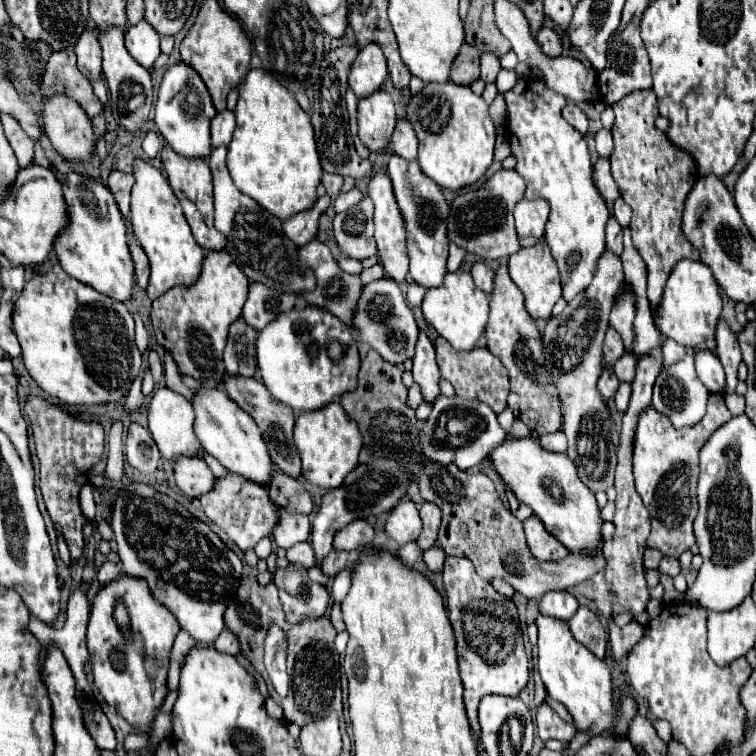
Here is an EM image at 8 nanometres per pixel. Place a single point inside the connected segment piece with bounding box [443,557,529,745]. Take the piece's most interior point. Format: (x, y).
(492, 659)

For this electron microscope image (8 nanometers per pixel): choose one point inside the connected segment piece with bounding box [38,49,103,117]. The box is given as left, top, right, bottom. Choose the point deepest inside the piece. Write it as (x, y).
(61, 76)

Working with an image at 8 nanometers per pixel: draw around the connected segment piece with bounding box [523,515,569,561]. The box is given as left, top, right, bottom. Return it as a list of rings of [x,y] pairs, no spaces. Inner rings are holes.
[[[535,515],[525,519],[523,527],[525,527],[527,543],[529,543],[529,547],[531,547],[531,551],[535,553],[537,559],[541,559],[541,561],[551,561],[551,559],[559,561],[559,559],[569,555],[567,547],[563,547],[551,533],[547,533],[545,525],[539,523]]]

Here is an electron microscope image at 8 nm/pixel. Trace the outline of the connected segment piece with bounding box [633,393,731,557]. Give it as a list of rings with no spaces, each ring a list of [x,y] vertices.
[[[709,395],[705,417],[691,427],[675,429],[671,419],[659,411],[643,409],[635,429],[633,445],[633,475],[637,493],[643,505],[651,513],[651,535],[647,545],[659,549],[663,555],[679,557],[685,549],[691,549],[695,543],[693,521],[699,509],[697,505],[697,481],[699,481],[699,449],[715,433],[717,427],[731,419],[729,409],[723,403],[721,395]]]

